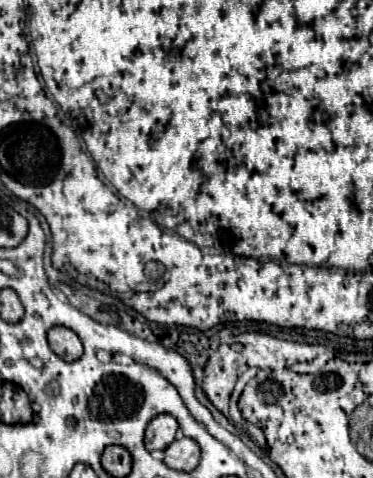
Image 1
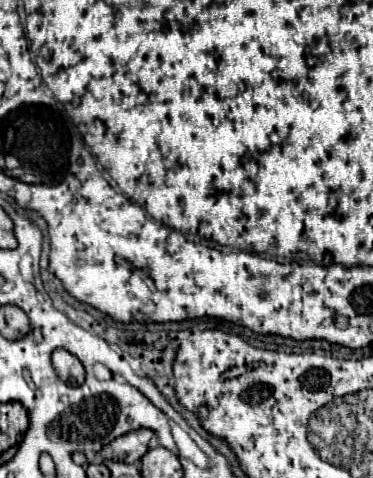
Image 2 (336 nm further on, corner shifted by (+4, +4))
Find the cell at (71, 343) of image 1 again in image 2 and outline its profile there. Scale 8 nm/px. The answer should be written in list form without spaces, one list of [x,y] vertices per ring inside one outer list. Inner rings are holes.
[[[56,349],[52,353],[52,367],[66,385],[78,387],[78,385],[84,383],[84,367],[82,367],[82,363],[78,361],[78,357],[68,353],[66,349]]]

